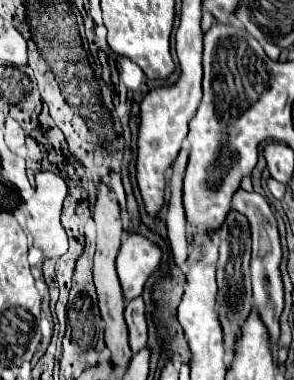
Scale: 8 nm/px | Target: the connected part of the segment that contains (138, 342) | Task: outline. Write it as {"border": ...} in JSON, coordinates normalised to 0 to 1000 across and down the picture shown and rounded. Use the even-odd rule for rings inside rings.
{"border":[[[480,784],[432,795],[425,805],[425,847],[439,863],[439,911],[452,932],[493,916],[500,905],[500,847],[493,847],[493,800]]]}

